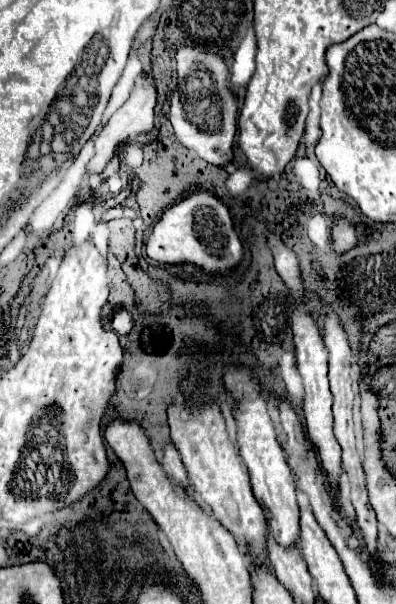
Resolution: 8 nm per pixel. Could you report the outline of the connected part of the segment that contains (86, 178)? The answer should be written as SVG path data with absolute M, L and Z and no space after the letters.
M140 72L138 78L136 78L136 82L134 82L134 88L132 88L132 92L130 92L130 98L128 98L128 100L124 102L124 106L120 106L118 112L108 120L108 124L104 126L102 134L100 134L100 136L96 138L96 142L94 142L94 146L96 146L96 148L94 148L94 156L90 158L90 162L88 162L88 166L86 166L86 172L84 172L84 176L82 176L82 182L80 182L78 190L76 190L76 196L74 196L76 202L86 200L86 198L92 198L92 196L96 194L96 188L90 186L92 178L96 178L96 176L100 176L100 174L104 172L104 168L108 166L108 162L112 160L112 156L116 156L116 152L118 152L122 146L126 146L126 144L130 144L130 142L136 142L138 136L148 134L148 132L154 130L154 108L156 108L156 102L158 102L158 92L156 92L156 84L154 84L152 74L150 74L150 72Z

